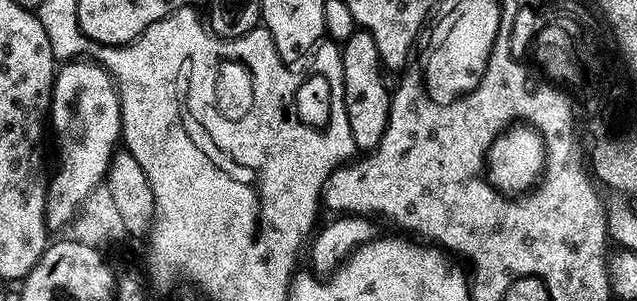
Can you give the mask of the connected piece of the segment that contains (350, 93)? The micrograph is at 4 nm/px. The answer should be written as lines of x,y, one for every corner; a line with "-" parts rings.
361,29
343,44
341,53
343,55
344,102
347,105
351,131
354,132
357,146
361,150
371,151
376,148
378,138
385,134
391,109
391,94
389,89
386,89
380,73
381,58
372,34

